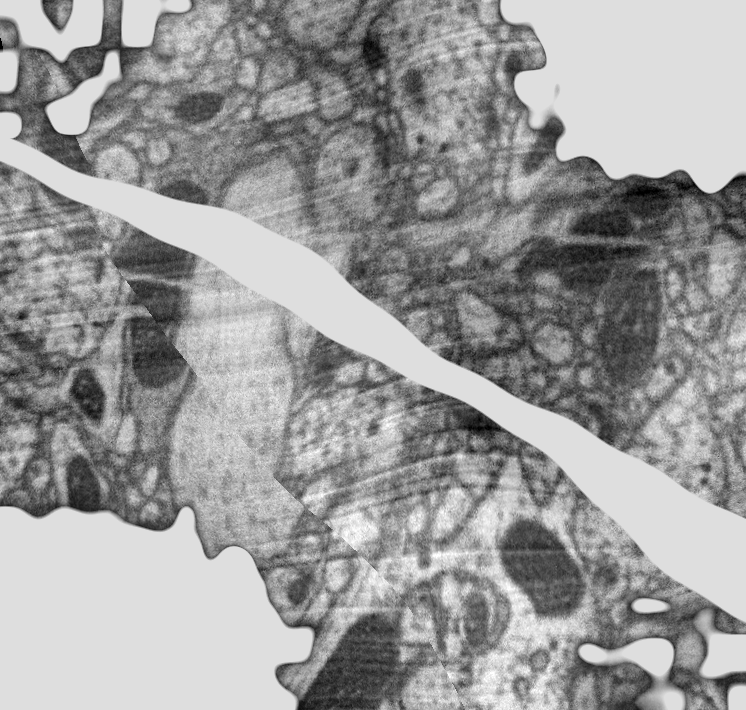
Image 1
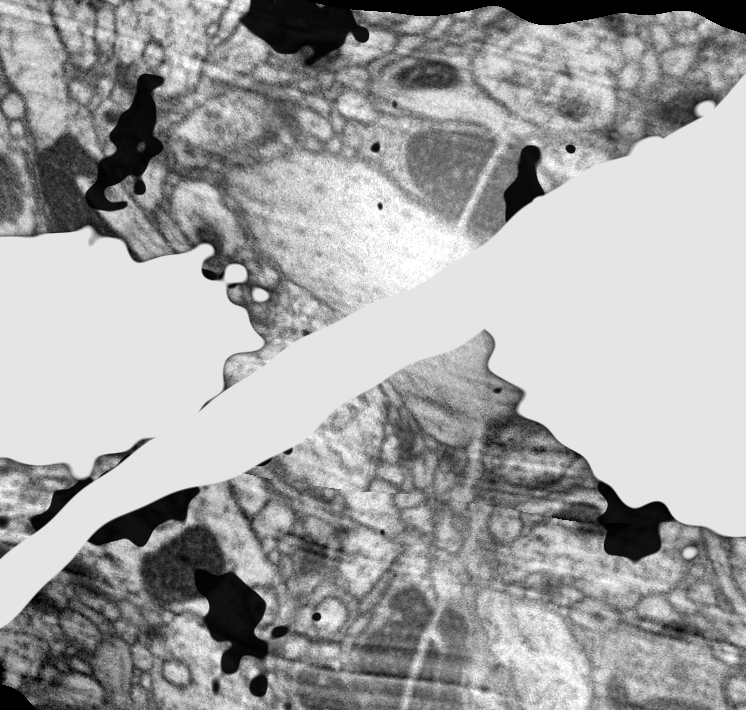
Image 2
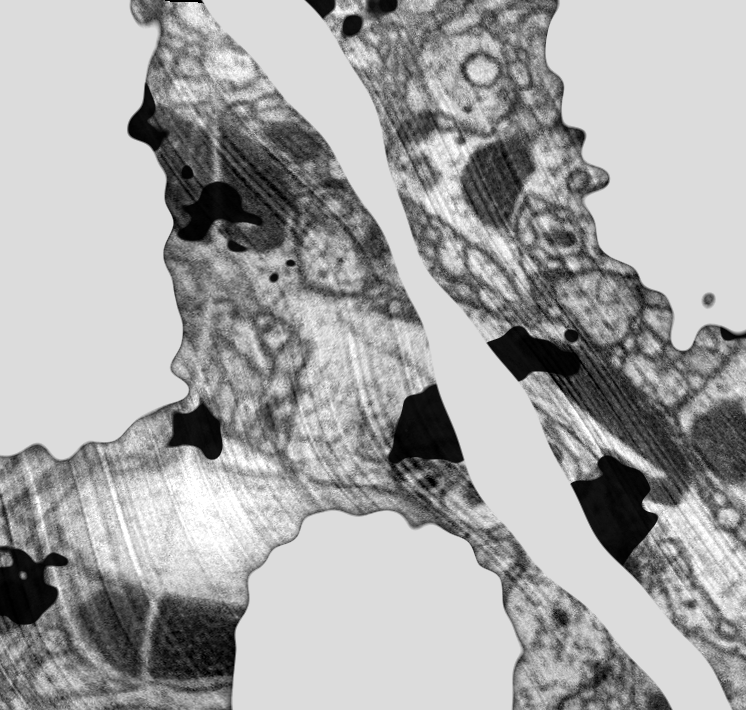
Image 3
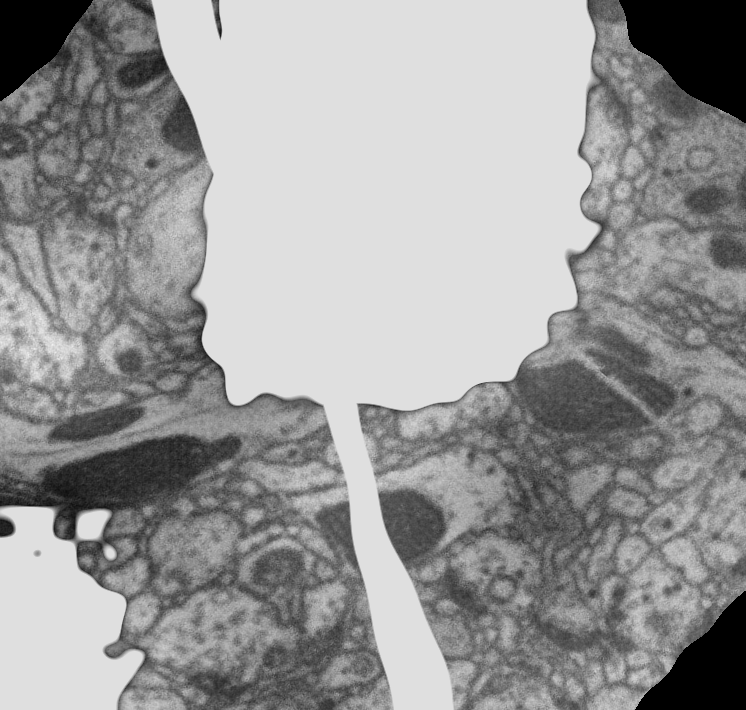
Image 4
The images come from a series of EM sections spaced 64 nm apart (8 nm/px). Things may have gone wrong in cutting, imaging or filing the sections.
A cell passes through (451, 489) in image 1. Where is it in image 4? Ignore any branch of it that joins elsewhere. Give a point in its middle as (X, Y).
(312, 475)

